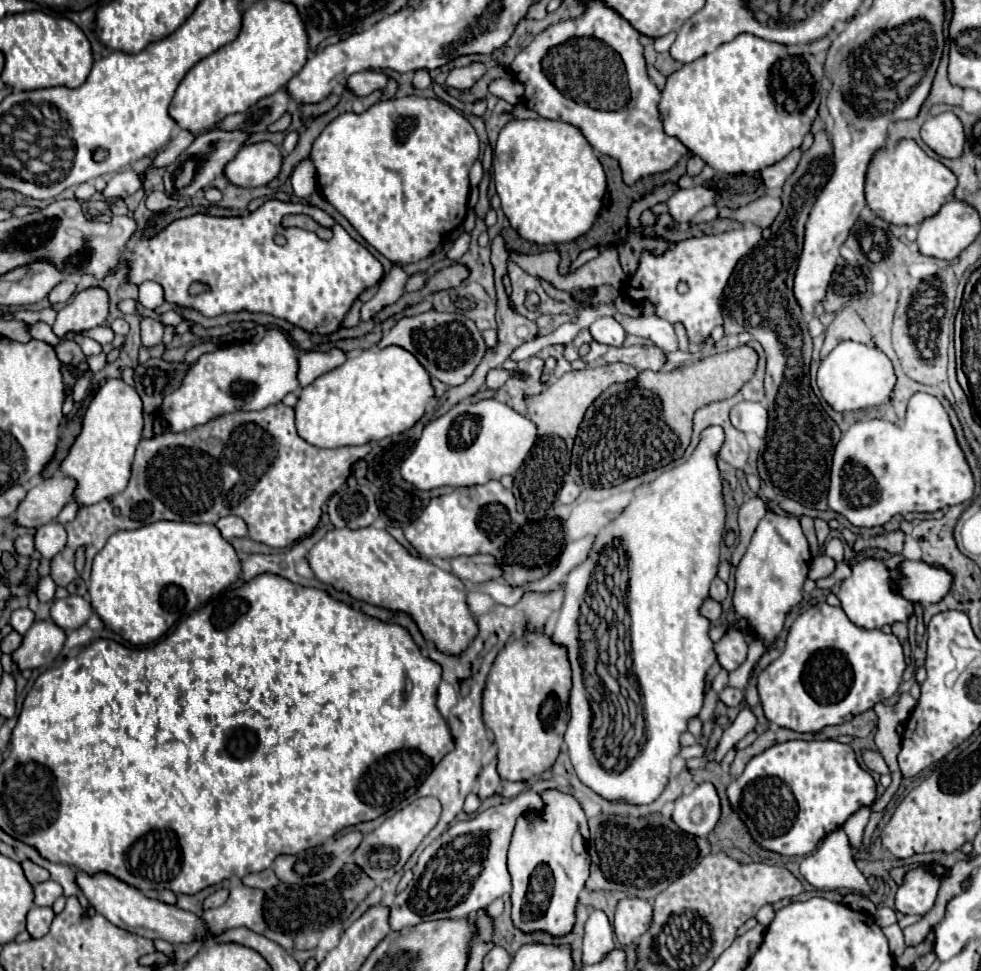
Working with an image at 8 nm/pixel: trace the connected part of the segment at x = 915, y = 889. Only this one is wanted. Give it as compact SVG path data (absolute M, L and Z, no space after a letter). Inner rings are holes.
M910 870L904 884L896 890L896 910L902 914L924 916L932 910L940 880L922 872Z

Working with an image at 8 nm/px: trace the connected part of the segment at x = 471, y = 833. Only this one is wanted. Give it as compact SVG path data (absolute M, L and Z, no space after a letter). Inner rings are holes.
M534 790L520 792L502 806L488 808L472 820L452 824L438 840L434 840L414 866L414 880L402 890L390 906L388 924L392 930L416 926L422 920L462 918L478 908L490 906L496 898L512 889L507 868L507 853L514 824L520 816L544 810L542 796Z

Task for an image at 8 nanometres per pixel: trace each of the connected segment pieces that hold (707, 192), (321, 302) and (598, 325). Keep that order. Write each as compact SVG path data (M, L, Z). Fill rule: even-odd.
M696 186L696 188L686 188L686 190L678 190L674 196L670 196L668 200L668 208L674 220L678 220L680 224L694 218L696 212L700 212L702 208L714 204L718 200L718 192L712 186Z
M280 200L264 202L256 212L240 218L216 218L208 214L194 214L188 218L174 220L164 230L154 234L152 238L140 238L126 256L130 284L140 286L146 280L154 280L164 288L164 300L176 304L180 308L192 308L206 318L220 316L224 312L264 312L276 318L284 318L290 324L312 332L312 334L330 334L340 328L344 314L350 310L354 300L370 286L378 284L384 278L384 266L362 246L358 244L330 214L310 204L292 204ZM286 214L306 214L316 218L316 222L324 228L332 230L332 240L320 240L316 232L306 232L300 228L282 228L280 220ZM274 236L286 236L286 246L276 246ZM192 280L206 282L210 292L190 296L188 288Z
M602 316L598 318L592 326L590 326L590 334L598 344L606 344L606 346L614 346L620 348L624 346L624 328L620 326L620 322L616 322L616 318L612 316Z

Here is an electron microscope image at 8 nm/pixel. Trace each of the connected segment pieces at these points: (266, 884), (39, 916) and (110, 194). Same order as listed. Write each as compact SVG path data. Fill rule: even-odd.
M272 868L262 870L262 872L258 872L258 874L248 874L248 876L242 878L242 882L244 882L246 886L262 888L262 890L268 890L268 888L278 886L278 878L276 878L276 874L274 874Z
M32 906L26 916L26 930L30 932L30 938L42 938L44 934L48 934L52 920L54 920L52 908Z
M128 168L124 172L110 176L104 194L106 194L106 198L126 198L126 196L134 194L136 190L140 190L142 184L144 182L140 182L140 172Z

